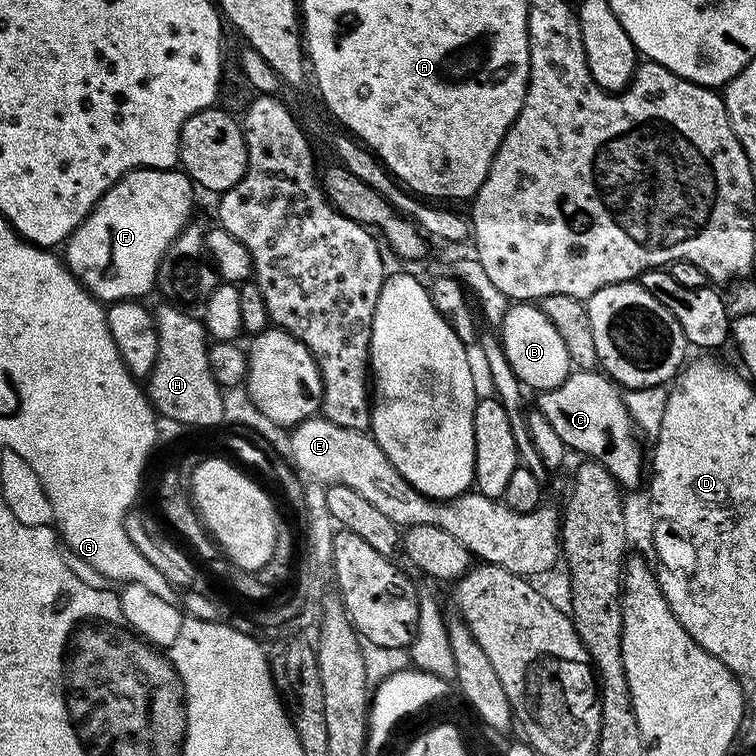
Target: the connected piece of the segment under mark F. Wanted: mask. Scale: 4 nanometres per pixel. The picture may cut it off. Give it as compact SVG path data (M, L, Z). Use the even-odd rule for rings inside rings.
M135 168L92 207L92 212L74 229L62 248L62 259L72 275L101 302L135 300L153 291L158 266L174 238L189 223L194 185L180 170Z

